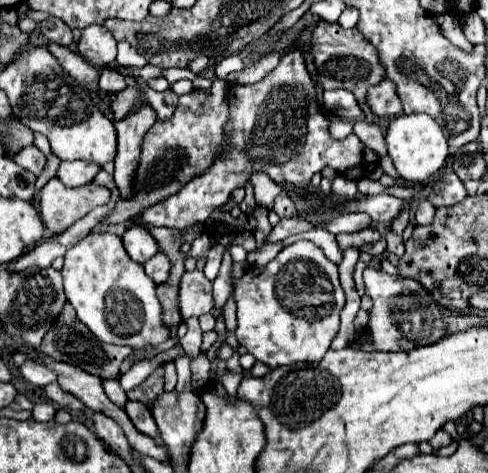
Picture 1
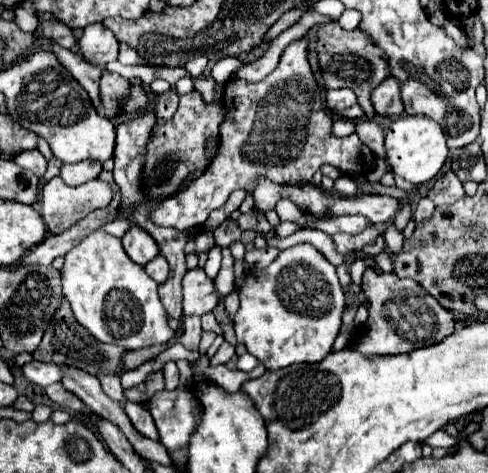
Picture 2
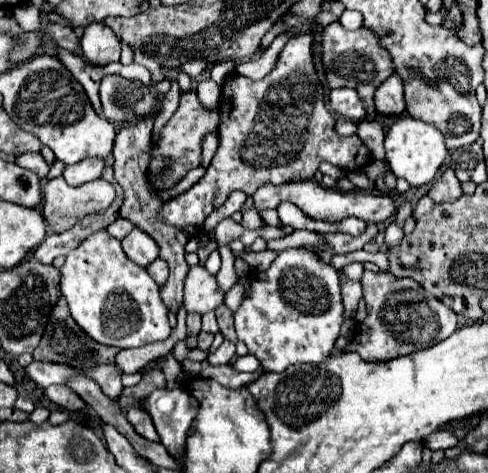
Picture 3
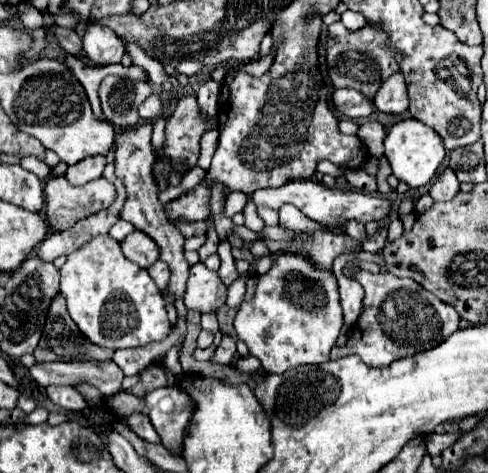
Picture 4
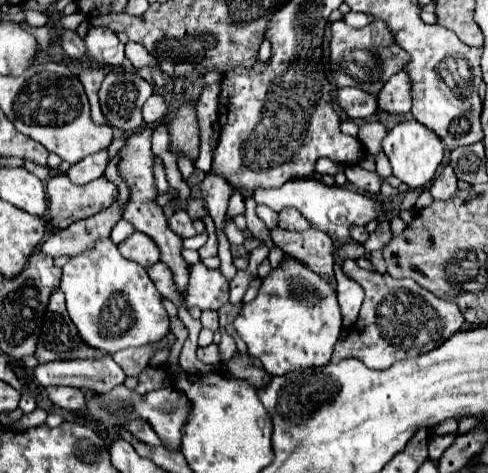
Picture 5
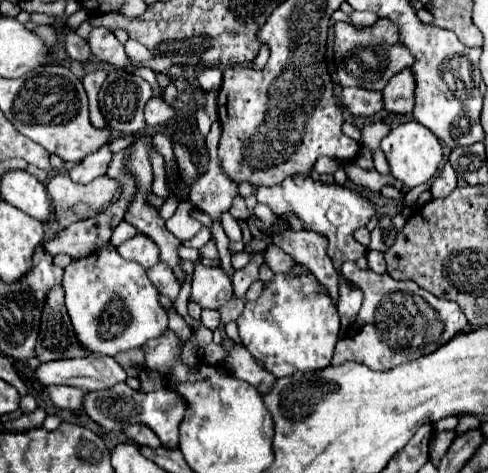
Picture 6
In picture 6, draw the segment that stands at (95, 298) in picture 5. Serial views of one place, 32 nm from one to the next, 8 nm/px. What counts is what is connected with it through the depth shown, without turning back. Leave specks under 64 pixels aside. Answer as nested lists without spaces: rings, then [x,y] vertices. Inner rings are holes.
[[[102,246],[90,256],[72,260],[62,278],[66,290],[66,308],[80,346],[100,356],[138,348],[146,340],[160,336],[168,328],[168,318],[158,302],[158,290],[148,280],[146,270],[124,260],[112,246]]]

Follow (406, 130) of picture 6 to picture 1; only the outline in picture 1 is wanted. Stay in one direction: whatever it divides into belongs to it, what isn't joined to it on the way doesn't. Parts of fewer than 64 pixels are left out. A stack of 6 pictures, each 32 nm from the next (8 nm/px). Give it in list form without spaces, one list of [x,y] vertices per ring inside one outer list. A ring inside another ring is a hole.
[[[424,114],[398,116],[396,120],[392,120],[386,132],[386,146],[388,146],[388,156],[392,158],[398,176],[414,184],[426,182],[434,172],[442,168],[448,156],[448,140],[442,128],[436,124],[436,120]]]

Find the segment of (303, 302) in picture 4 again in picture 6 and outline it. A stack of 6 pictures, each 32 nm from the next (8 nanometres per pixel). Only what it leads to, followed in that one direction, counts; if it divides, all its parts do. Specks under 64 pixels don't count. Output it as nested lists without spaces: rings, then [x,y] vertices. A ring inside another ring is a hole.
[[[276,274],[258,300],[246,302],[246,308],[236,322],[242,344],[276,378],[330,366],[340,330],[338,310],[324,286],[314,276],[294,274]]]

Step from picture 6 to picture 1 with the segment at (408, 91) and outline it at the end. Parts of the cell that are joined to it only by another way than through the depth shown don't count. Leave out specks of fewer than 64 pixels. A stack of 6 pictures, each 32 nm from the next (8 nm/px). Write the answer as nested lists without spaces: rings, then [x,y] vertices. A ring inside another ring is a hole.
[[[384,78],[378,86],[372,86],[368,90],[368,104],[374,114],[378,116],[400,116],[402,104],[396,92],[396,84],[388,78]]]

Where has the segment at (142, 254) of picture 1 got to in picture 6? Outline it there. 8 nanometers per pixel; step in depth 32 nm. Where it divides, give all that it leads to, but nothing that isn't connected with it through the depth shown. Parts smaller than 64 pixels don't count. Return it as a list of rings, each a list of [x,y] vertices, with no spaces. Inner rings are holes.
[[[138,234],[138,236],[126,240],[116,250],[124,260],[134,260],[140,266],[144,266],[146,270],[158,262],[156,244],[152,244],[152,240],[148,240],[148,236],[144,236],[144,234]]]

